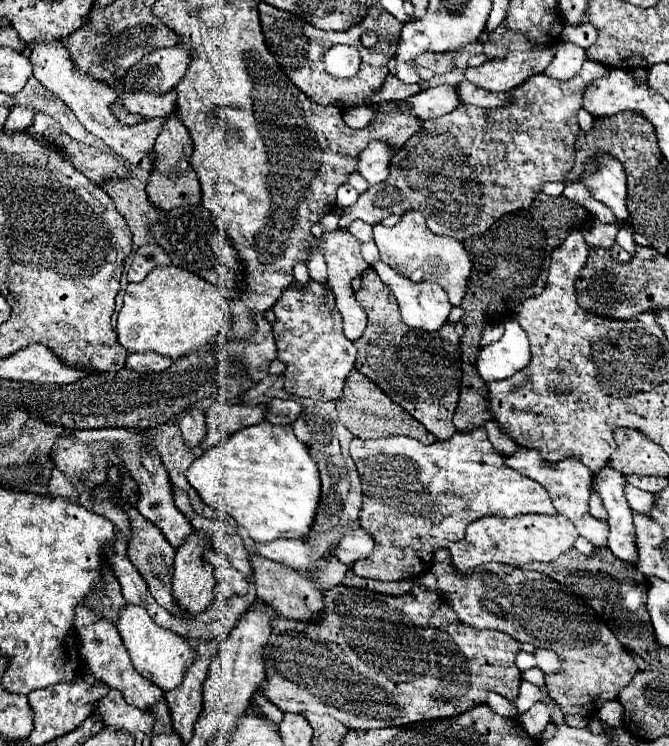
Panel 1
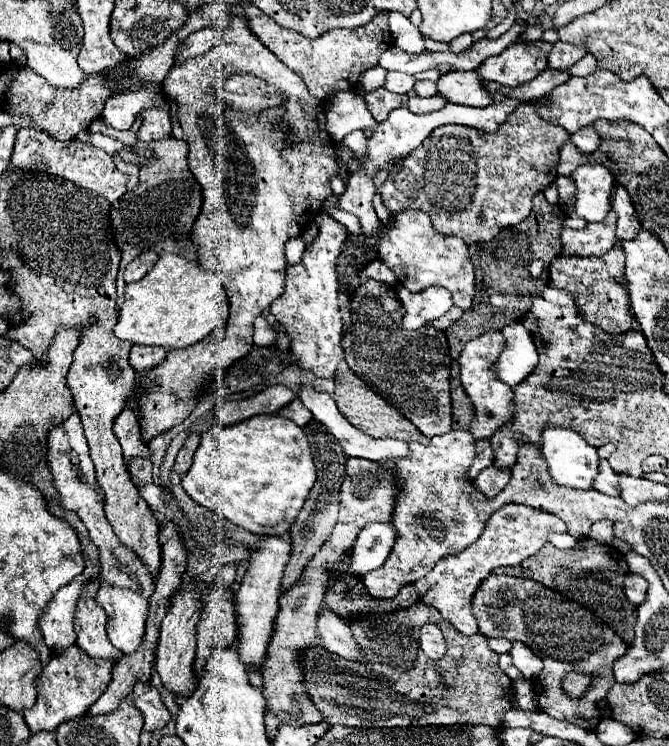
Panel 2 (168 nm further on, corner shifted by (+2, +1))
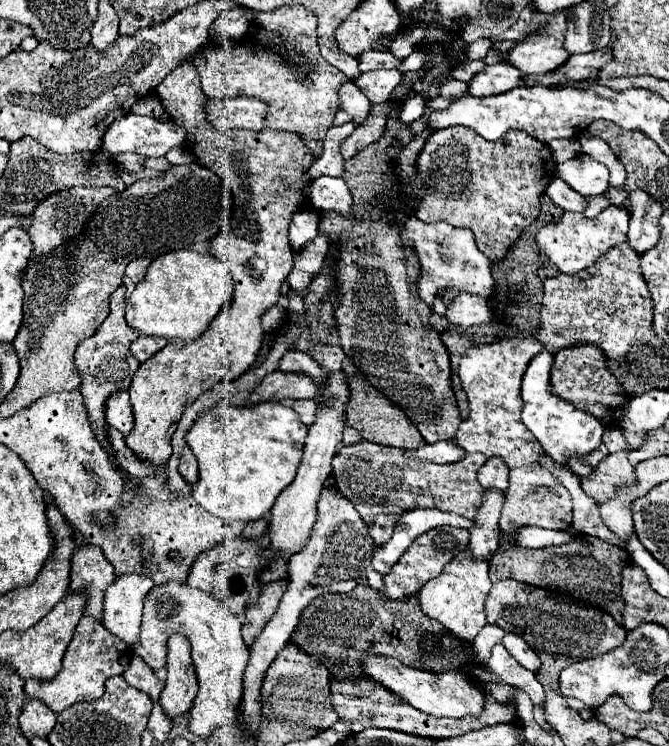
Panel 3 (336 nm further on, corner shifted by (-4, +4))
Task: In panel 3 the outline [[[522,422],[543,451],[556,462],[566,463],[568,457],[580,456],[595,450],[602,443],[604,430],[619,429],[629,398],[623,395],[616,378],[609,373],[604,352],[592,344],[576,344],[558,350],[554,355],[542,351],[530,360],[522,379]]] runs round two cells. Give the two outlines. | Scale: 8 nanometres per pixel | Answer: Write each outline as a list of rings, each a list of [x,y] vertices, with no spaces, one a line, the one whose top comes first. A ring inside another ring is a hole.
[[[576,344],[558,350],[553,358],[550,377],[553,393],[573,404],[575,408],[592,414],[605,429],[619,429],[625,408],[629,405],[629,398],[623,395],[616,378],[609,373],[604,352],[592,344]]]
[[[542,351],[530,360],[522,379],[522,422],[549,457],[556,462],[566,463],[568,457],[584,457],[598,448],[606,429],[592,414],[575,408],[573,404],[553,393],[550,381],[553,361],[553,355],[549,351]]]

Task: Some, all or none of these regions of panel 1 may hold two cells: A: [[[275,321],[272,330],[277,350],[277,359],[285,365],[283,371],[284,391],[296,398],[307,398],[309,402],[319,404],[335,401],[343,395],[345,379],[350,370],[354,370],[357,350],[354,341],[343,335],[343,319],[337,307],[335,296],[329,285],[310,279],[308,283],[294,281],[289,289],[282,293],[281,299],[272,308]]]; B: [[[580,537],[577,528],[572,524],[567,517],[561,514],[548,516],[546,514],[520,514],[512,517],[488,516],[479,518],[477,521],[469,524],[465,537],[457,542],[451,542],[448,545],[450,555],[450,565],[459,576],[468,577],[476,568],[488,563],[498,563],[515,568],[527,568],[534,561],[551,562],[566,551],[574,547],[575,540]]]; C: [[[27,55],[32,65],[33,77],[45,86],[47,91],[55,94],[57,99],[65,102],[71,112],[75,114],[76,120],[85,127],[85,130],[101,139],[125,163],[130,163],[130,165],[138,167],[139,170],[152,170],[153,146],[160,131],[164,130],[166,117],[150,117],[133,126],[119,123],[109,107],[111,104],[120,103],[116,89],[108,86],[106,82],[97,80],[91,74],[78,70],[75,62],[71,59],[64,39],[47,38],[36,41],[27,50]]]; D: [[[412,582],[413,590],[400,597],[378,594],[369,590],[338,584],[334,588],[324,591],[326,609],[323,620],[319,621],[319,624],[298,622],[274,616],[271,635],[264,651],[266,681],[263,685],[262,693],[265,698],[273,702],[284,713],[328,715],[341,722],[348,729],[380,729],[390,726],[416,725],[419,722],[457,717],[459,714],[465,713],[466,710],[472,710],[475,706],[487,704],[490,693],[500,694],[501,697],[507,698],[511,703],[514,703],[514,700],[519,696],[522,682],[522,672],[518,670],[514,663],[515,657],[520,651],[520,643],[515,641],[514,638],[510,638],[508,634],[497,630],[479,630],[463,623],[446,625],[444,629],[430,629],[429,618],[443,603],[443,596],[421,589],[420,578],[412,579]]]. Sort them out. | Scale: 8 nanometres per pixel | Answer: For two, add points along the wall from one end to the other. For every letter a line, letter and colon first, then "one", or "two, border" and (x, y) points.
A: one
B: one
C: one
D: one

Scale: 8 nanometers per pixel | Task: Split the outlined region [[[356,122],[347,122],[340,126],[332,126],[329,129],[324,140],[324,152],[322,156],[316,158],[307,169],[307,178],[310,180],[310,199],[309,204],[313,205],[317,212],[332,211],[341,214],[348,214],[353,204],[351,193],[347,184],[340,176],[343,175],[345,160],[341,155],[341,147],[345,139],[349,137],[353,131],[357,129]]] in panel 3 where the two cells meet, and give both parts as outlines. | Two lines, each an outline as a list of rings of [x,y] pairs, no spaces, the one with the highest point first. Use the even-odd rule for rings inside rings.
[[[347,122],[340,126],[332,126],[324,140],[324,152],[322,156],[316,158],[307,169],[307,178],[310,181],[319,176],[340,177],[343,175],[345,160],[341,155],[341,147],[345,139],[357,129],[356,122]]]
[[[319,176],[319,178],[310,181],[309,188],[309,204],[313,205],[317,212],[332,211],[341,214],[350,212],[353,200],[343,178]]]

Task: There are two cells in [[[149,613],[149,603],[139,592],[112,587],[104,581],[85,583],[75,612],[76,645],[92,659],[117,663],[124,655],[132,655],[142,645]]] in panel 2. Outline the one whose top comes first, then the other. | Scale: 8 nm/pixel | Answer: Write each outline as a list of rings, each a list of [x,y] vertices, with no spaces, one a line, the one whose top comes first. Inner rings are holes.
[[[100,580],[85,583],[75,612],[76,645],[92,659],[109,660],[114,664],[124,657],[124,653],[111,644],[106,630],[107,615],[94,601],[100,584]]]
[[[101,581],[94,601],[107,615],[106,630],[111,644],[124,655],[132,655],[142,645],[149,603],[139,592],[112,587]]]

